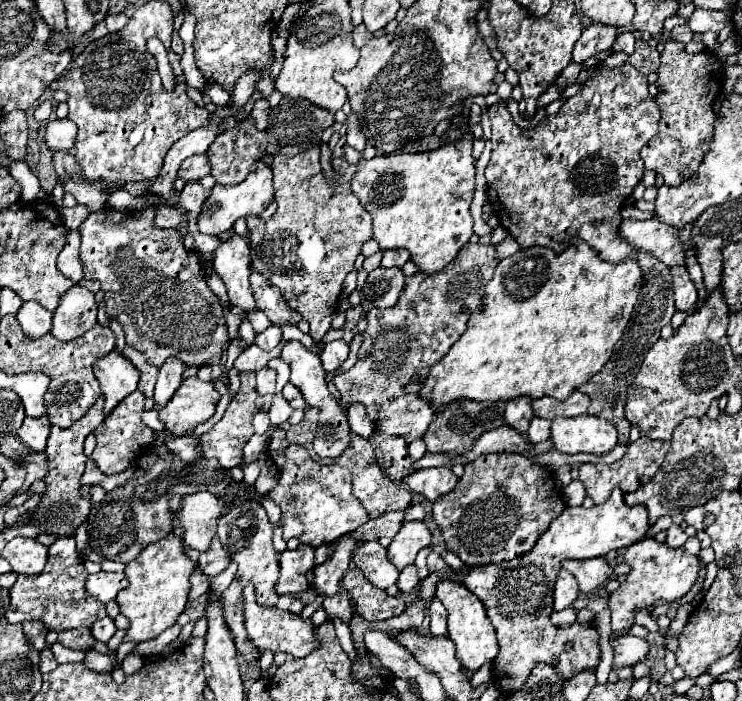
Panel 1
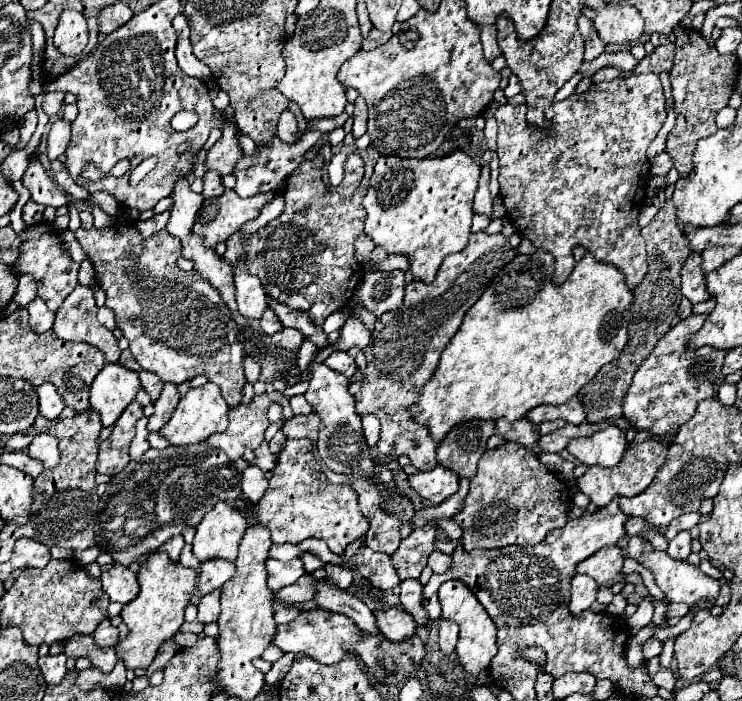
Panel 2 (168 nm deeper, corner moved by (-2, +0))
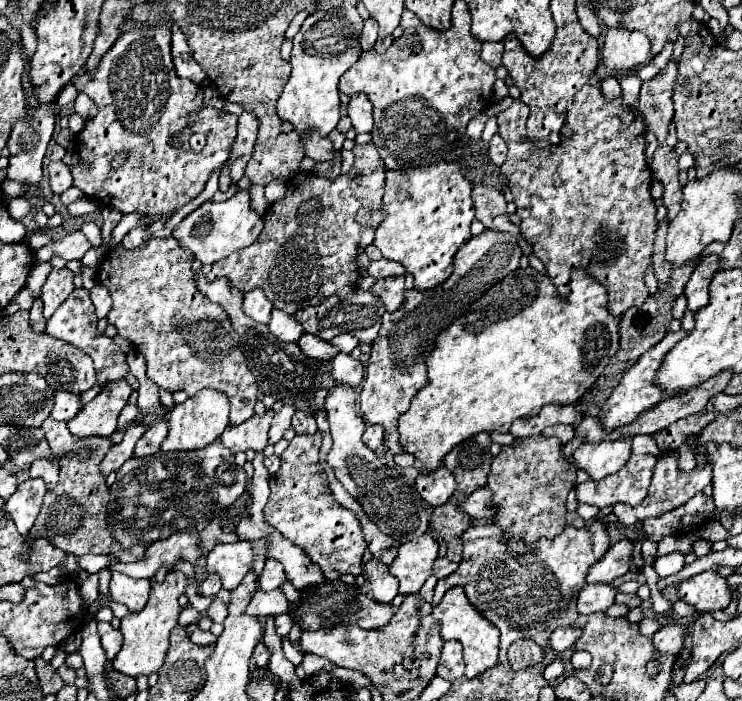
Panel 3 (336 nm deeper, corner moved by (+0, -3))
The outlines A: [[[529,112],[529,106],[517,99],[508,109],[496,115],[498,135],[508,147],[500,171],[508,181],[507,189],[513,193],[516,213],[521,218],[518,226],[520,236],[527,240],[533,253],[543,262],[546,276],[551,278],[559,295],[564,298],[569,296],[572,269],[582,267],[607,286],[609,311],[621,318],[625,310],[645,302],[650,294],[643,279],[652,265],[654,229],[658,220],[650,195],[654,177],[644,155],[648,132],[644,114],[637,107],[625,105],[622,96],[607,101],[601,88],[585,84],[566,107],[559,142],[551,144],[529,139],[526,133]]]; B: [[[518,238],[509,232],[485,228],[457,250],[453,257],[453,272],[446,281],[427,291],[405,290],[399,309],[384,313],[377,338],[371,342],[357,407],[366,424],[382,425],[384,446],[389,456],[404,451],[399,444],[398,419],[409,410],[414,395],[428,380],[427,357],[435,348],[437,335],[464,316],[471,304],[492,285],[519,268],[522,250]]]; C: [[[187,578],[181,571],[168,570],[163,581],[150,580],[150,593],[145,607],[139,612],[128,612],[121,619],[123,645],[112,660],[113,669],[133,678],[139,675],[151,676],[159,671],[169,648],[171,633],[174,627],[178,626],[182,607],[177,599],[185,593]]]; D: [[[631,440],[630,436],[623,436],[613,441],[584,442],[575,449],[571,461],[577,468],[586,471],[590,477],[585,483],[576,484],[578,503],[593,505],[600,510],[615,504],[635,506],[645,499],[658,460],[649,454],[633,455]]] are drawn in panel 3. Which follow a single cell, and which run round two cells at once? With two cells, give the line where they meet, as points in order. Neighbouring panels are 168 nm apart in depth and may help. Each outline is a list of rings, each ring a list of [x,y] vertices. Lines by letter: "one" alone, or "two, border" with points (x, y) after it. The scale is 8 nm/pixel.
A: one
B: one
C: one
D: two, border (632, 454), (622, 467), (615, 472), (598, 480), (590, 479)

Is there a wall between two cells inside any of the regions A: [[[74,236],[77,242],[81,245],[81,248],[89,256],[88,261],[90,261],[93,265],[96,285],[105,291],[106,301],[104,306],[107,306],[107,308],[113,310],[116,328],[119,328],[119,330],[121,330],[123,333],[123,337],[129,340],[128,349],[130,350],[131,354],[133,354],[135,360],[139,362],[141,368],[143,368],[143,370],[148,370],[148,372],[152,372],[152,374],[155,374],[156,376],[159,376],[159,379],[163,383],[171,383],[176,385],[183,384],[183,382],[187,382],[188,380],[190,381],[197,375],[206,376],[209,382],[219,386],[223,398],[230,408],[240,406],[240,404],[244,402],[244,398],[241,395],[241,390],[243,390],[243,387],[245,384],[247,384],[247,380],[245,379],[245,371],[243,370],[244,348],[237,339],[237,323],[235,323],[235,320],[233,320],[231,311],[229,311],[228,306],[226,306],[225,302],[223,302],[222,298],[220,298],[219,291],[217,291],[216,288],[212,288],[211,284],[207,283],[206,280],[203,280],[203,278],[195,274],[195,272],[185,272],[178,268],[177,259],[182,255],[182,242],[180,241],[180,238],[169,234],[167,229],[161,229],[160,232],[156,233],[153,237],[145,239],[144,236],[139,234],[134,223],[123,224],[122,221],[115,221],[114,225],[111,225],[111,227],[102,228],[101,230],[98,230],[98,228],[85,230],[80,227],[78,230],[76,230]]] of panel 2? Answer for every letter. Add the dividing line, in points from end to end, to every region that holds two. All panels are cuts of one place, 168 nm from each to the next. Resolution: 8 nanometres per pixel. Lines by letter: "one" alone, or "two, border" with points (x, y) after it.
A: one

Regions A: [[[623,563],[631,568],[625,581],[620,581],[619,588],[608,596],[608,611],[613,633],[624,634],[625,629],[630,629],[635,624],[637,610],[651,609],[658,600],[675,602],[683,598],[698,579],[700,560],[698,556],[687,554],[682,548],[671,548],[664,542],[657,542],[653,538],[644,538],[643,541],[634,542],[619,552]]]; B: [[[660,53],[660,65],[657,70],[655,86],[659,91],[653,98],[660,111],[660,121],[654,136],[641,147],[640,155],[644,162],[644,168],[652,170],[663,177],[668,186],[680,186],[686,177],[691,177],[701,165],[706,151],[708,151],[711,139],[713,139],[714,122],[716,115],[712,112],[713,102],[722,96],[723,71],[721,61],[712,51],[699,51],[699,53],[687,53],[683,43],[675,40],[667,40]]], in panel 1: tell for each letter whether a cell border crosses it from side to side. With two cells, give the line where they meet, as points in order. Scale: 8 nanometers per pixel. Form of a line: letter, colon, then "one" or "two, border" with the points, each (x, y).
A: one
B: one

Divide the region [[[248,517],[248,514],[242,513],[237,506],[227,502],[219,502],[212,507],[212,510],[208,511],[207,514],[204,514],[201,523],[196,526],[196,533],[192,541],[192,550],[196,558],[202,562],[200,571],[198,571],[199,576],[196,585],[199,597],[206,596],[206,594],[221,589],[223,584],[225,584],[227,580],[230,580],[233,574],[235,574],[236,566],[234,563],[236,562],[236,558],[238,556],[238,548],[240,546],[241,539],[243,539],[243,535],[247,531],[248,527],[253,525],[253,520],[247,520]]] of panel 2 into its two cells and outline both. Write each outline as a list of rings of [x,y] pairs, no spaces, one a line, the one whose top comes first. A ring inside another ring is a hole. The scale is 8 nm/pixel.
[[[216,503],[196,526],[193,554],[202,563],[213,559],[235,563],[241,539],[248,527],[253,525],[253,520],[247,520],[248,517],[233,504]]]
[[[222,559],[207,560],[201,563],[196,585],[199,597],[221,589],[223,584],[235,574],[235,567],[233,562]]]

